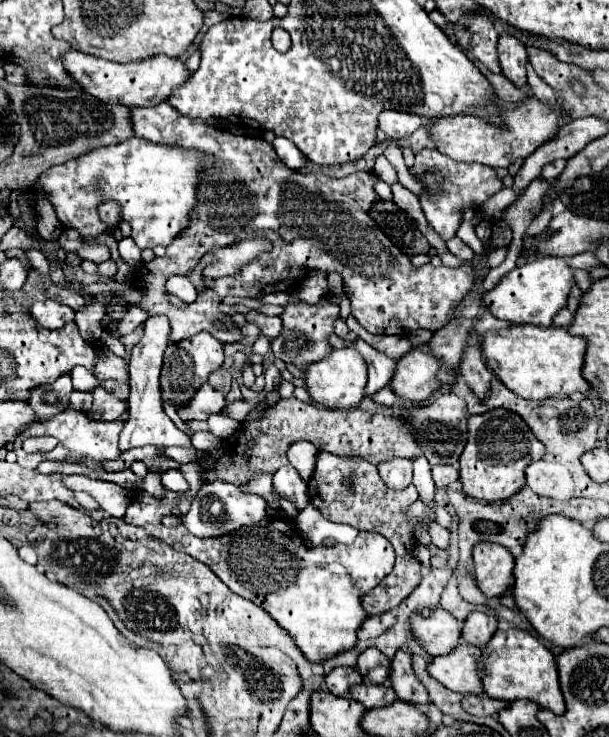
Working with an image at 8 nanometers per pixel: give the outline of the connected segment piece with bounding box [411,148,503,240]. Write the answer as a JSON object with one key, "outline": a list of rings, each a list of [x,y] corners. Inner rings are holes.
{"outline":[[[425,148],[415,156],[415,164],[411,168],[411,174],[415,180],[423,182],[431,192],[419,196],[423,212],[431,224],[431,228],[443,238],[449,240],[457,234],[461,224],[461,214],[467,210],[467,206],[481,206],[489,196],[503,190],[501,180],[497,178],[493,168],[485,168],[481,164],[465,164],[455,162],[449,156],[441,154],[437,148]]]}

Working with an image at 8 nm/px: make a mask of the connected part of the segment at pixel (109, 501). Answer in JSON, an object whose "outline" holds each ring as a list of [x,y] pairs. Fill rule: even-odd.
{"outline":[[[77,474],[63,476],[63,482],[65,482],[67,488],[71,488],[75,492],[77,490],[89,492],[99,502],[99,506],[109,516],[115,516],[115,518],[123,518],[125,516],[125,508],[129,506],[129,496],[133,494],[133,490],[121,488],[117,484],[101,482],[101,480],[91,480],[87,476],[77,476]]]}

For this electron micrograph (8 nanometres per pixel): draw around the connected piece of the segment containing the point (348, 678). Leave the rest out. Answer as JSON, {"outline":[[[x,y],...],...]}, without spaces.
{"outline":[[[333,668],[325,676],[325,686],[335,696],[349,696],[349,686],[361,684],[361,674],[355,668]]]}

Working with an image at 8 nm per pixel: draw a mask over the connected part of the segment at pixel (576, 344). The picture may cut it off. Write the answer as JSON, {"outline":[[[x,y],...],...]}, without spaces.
{"outline":[[[509,326],[503,330],[489,330],[483,336],[481,352],[489,370],[517,396],[527,400],[545,400],[553,396],[571,396],[573,392],[587,392],[589,384],[581,376],[587,340],[571,336],[565,328],[549,326]]]}

